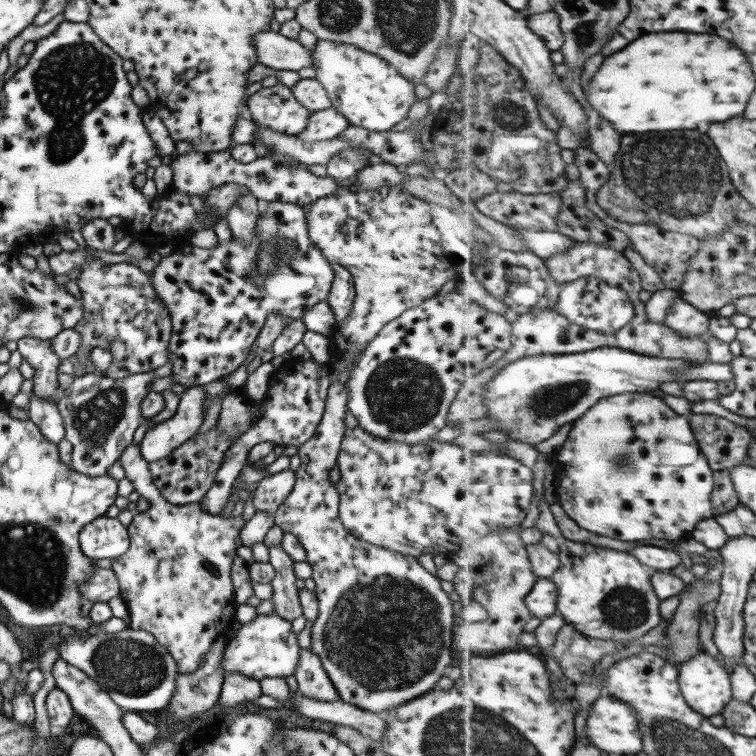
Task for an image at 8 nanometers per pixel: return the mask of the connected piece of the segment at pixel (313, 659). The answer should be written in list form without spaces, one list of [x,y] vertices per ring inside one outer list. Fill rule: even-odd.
[[[310,649],[299,652],[296,677],[297,691],[308,698],[332,702],[339,699],[336,687],[332,684],[328,673],[323,669],[319,656]]]

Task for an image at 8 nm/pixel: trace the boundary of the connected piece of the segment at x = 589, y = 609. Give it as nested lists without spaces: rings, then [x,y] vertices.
[[[568,539],[559,541],[559,548],[563,565],[552,579],[560,590],[559,614],[563,615],[567,624],[574,625],[589,637],[618,642],[634,642],[662,624],[662,599],[658,597],[652,582],[656,570],[646,566],[632,553],[622,550],[598,548],[594,544]]]

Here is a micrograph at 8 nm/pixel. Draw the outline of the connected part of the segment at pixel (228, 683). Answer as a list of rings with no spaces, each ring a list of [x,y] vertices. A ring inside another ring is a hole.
[[[226,672],[223,675],[219,702],[216,710],[226,707],[234,707],[243,700],[256,700],[262,696],[260,681],[248,678],[239,672]]]

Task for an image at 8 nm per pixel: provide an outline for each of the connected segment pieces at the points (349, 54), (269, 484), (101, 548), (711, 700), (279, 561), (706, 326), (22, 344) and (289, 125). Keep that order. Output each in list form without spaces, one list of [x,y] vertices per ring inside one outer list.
[[[318,39],[315,46],[311,64],[316,70],[315,79],[326,89],[331,108],[350,125],[384,132],[408,118],[410,108],[417,101],[414,85],[389,62],[352,44]]]
[[[291,469],[262,478],[258,484],[258,488],[252,493],[254,495],[252,504],[255,506],[256,512],[275,515],[280,504],[292,492],[294,484],[295,472]]]
[[[100,516],[82,528],[79,543],[82,552],[91,560],[118,558],[129,547],[128,528],[118,518]]]
[[[707,652],[695,656],[681,666],[680,682],[688,704],[704,716],[723,714],[733,697],[733,669],[719,656],[711,656]]]
[[[273,544],[269,549],[269,562],[275,570],[275,576],[270,584],[273,587],[272,603],[274,614],[292,622],[303,615],[299,592],[296,587],[296,577],[293,571],[295,563],[280,544]]]
[[[678,299],[669,308],[666,319],[669,327],[675,328],[682,336],[705,336],[711,328],[712,315],[702,312],[686,299]]]
[[[26,336],[17,340],[17,350],[36,369],[32,378],[33,394],[37,398],[47,398],[55,402],[55,396],[59,394],[57,372],[61,363],[59,356],[51,347],[51,340]]]
[[[280,83],[272,87],[262,87],[246,103],[246,116],[251,121],[282,134],[297,135],[308,126],[312,116],[293,97],[291,87]]]

